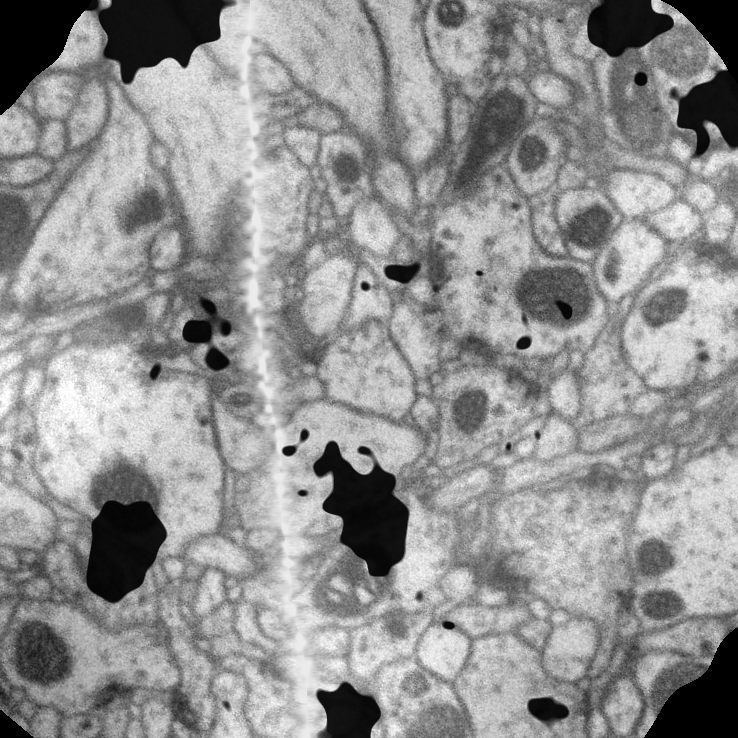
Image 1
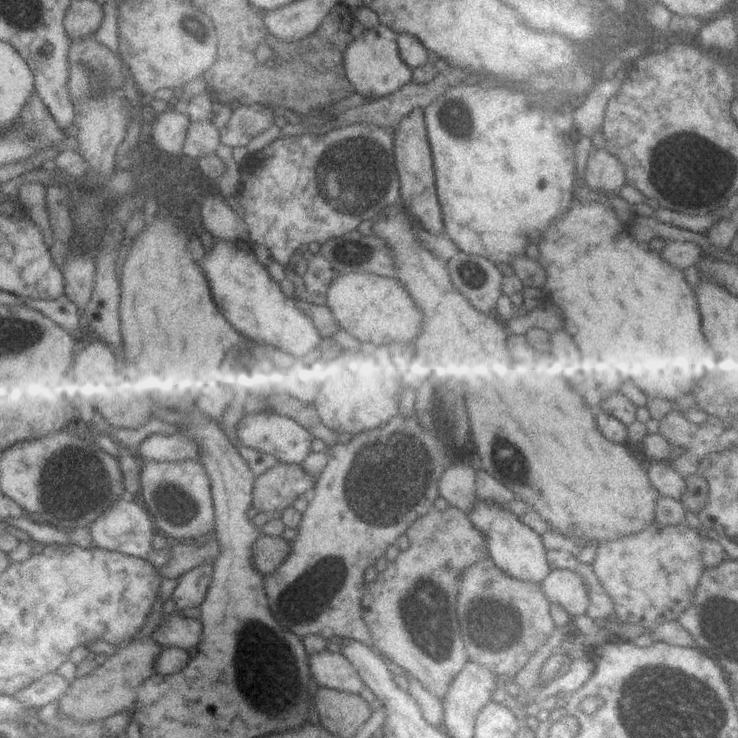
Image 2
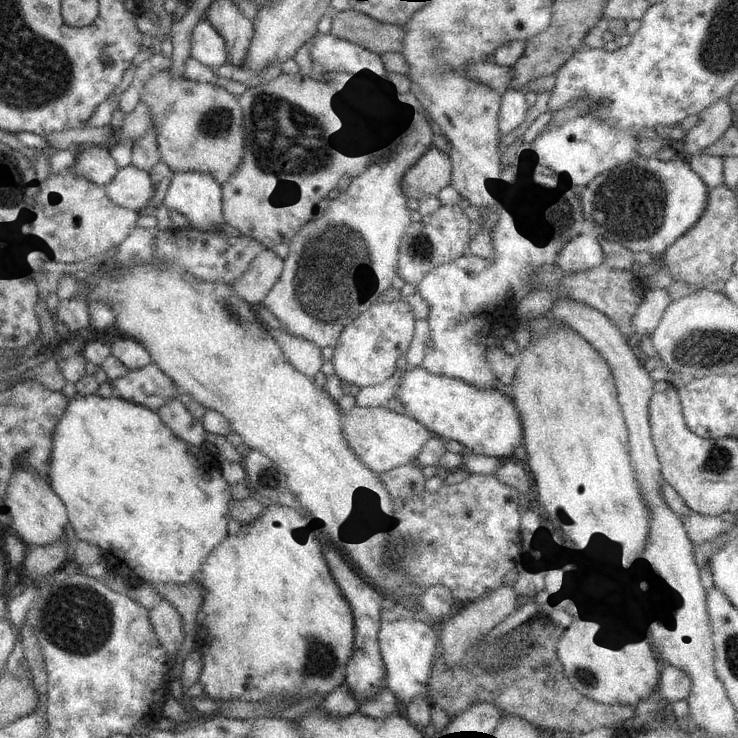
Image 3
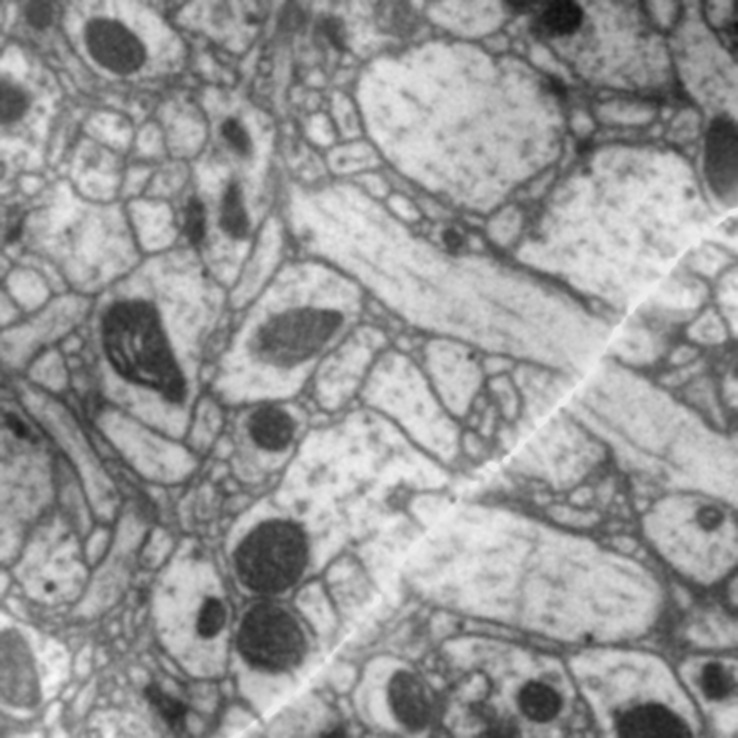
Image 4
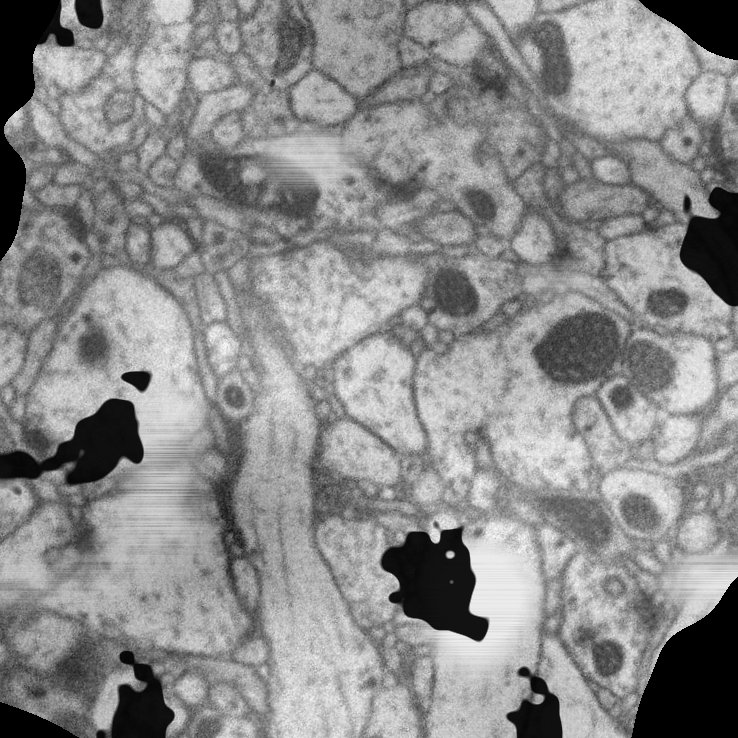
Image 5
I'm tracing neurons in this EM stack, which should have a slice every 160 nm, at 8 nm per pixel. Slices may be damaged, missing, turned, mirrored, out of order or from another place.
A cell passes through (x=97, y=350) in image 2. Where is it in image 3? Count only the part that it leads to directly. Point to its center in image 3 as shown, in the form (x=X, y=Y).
(x=645, y=320)

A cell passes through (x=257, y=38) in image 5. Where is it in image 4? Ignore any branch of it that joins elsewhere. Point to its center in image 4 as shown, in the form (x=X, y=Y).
(x=97, y=174)

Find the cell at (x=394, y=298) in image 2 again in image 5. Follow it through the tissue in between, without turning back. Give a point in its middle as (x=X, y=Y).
(x=347, y=447)

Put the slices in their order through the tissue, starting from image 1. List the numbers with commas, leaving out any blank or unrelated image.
1, 5, 4, 3, 2

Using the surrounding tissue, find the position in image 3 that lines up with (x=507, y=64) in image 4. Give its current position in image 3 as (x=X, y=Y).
(x=107, y=560)

